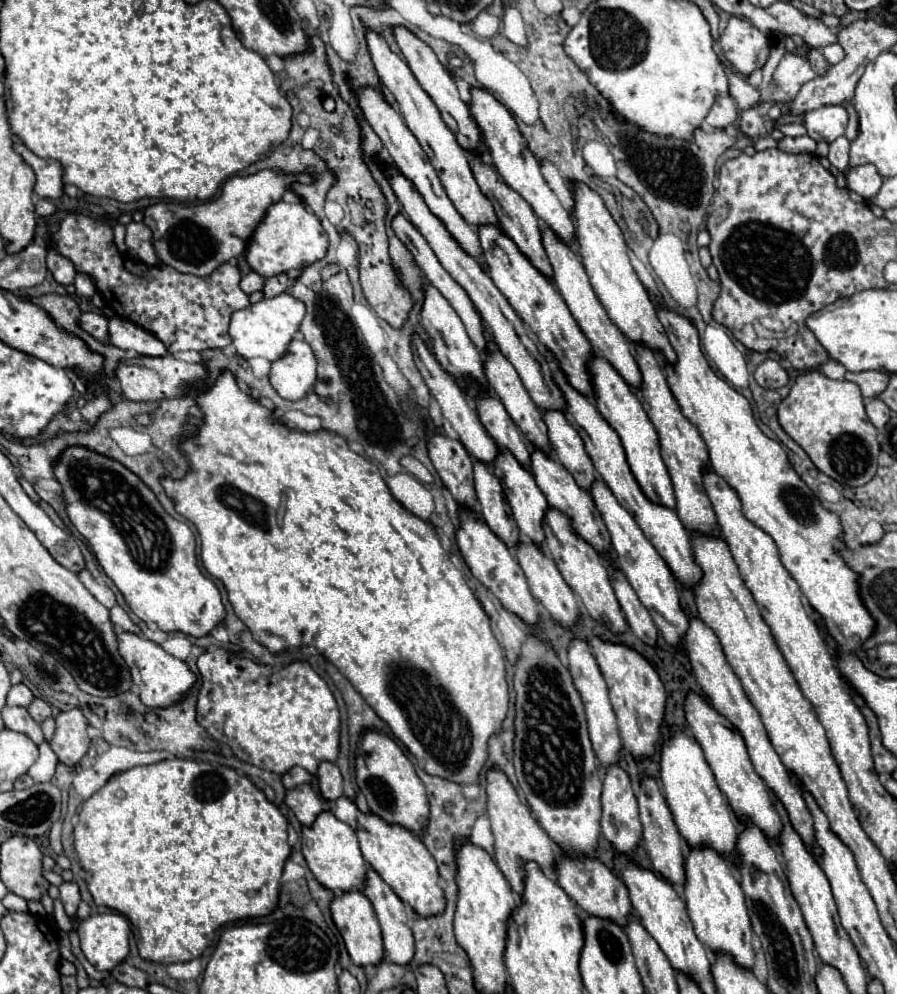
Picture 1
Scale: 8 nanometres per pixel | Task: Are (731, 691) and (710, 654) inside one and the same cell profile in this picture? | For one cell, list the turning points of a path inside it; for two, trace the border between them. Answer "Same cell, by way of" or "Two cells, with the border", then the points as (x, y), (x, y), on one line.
Same cell, by way of (729, 680), (723, 671)

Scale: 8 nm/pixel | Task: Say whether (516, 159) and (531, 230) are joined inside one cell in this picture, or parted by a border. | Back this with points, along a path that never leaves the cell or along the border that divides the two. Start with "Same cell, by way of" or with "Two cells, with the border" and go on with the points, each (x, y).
Two cells, with the border (488, 161), (494, 166), (494, 170), (496, 170), (501, 181), (511, 187), (513, 191), (519, 193), (531, 205), (531, 209), (544, 227)

